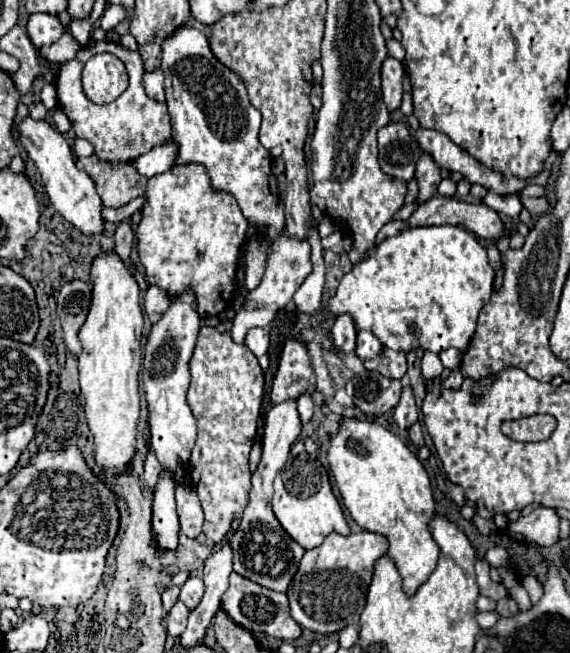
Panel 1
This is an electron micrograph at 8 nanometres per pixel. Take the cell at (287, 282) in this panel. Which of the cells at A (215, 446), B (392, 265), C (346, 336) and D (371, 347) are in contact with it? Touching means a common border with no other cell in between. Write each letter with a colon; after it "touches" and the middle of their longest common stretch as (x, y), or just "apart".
A: touches (233, 339)
B: apart
C: apart
D: apart

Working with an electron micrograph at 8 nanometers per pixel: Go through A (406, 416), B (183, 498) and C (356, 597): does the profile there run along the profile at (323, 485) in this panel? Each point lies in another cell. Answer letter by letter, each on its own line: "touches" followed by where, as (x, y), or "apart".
A: apart
B: apart
C: touches (327, 536)

